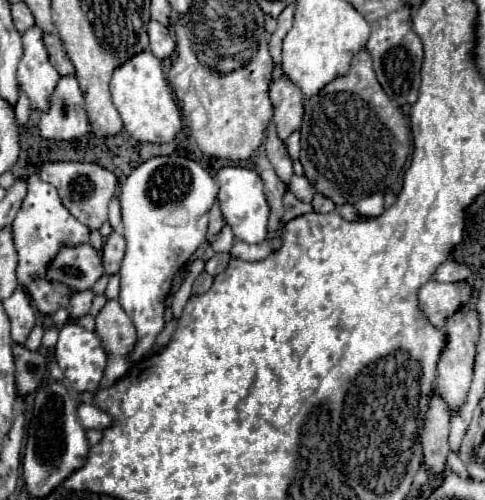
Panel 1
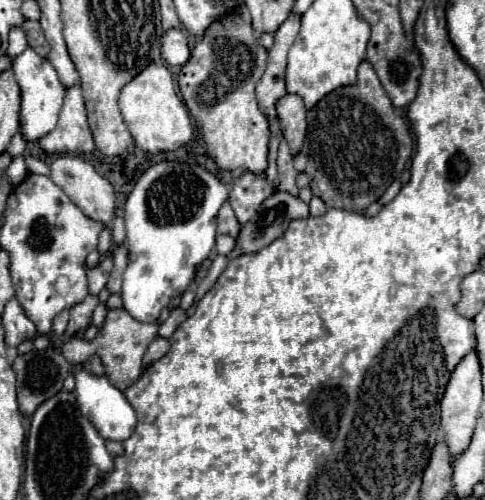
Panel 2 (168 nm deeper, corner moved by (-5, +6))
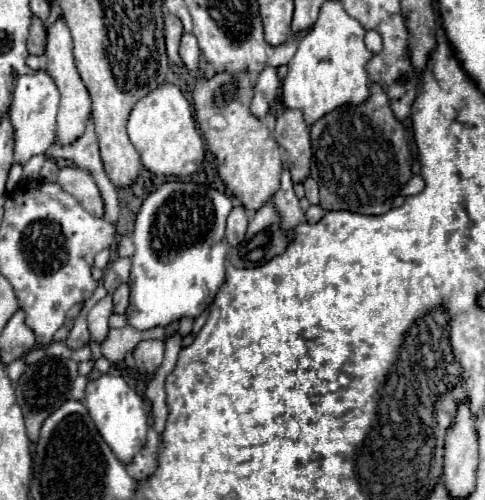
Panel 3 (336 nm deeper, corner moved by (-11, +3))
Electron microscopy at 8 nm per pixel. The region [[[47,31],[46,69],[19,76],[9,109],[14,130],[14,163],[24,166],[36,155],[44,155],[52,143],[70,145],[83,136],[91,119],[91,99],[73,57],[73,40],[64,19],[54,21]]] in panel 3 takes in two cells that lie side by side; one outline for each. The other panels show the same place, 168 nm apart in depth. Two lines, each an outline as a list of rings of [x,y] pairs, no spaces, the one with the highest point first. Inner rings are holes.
[[[64,19],[54,21],[47,31],[45,53],[48,57],[45,72],[51,76],[60,93],[59,108],[56,113],[57,145],[70,145],[83,136],[89,119],[91,119],[91,99],[73,57],[73,40]]]
[[[44,69],[32,75],[19,76],[9,109],[10,124],[14,130],[14,163],[24,166],[36,155],[44,155],[56,136],[56,113],[60,93],[54,80]]]

